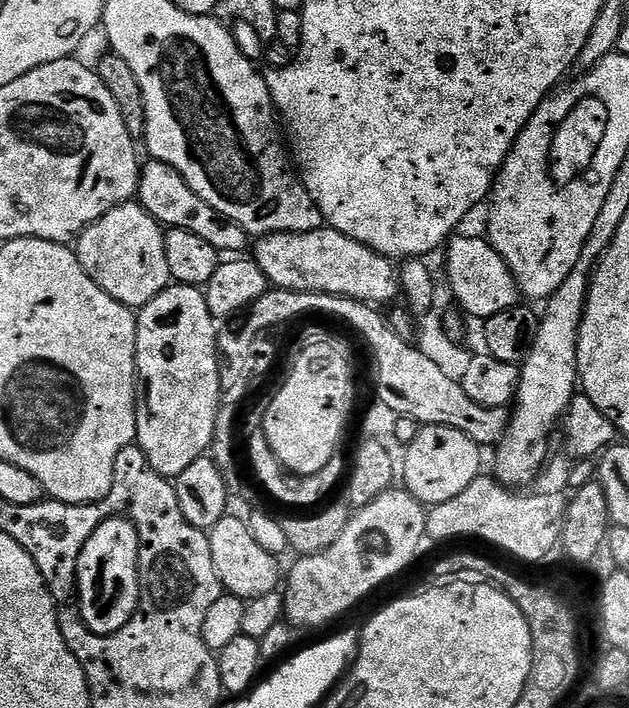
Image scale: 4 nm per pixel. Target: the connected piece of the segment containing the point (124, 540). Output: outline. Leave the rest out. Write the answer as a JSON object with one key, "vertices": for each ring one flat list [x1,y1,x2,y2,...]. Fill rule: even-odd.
{"vertices":[[131,519,104,520,96,527,94,534,90,534,76,563,75,590,78,600,80,596,80,616,87,631,109,636,122,630,122,626,134,618,140,601,139,557,140,539]]}

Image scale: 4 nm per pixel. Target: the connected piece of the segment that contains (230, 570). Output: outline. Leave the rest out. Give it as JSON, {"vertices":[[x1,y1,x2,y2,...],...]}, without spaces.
{"vertices":[[225,514,208,532,210,558,214,558,214,570,218,570,218,578,225,593,247,602,262,598,262,594,277,591,282,584,281,561,262,550,262,546,258,546,258,541,254,539,254,534,250,534,247,523,241,517,239,520,232,515]]}

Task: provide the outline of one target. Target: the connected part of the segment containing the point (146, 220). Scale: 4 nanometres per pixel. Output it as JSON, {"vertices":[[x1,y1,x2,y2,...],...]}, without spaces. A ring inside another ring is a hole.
{"vertices":[[139,203,119,204,102,218,85,228,74,244,74,251,82,270,98,282,110,298,128,308,145,308,158,294,162,294,172,280,170,262,166,262,166,232]]}

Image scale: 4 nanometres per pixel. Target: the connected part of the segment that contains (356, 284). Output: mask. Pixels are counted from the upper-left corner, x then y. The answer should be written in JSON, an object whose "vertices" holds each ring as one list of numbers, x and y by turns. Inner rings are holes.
{"vertices":[[327,226,313,232,276,232,272,236,261,236,255,241,254,259,262,274,266,274,273,289,284,288,290,292,324,292,327,296,344,296,347,300,359,300,361,304,381,306,387,300,397,299,398,268,387,256,378,254,373,248,359,244,346,234]]}

